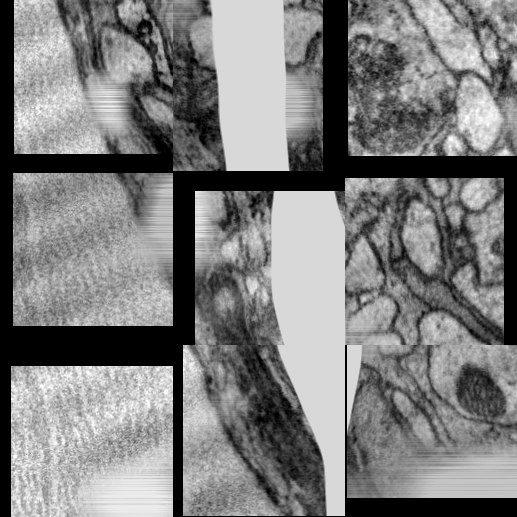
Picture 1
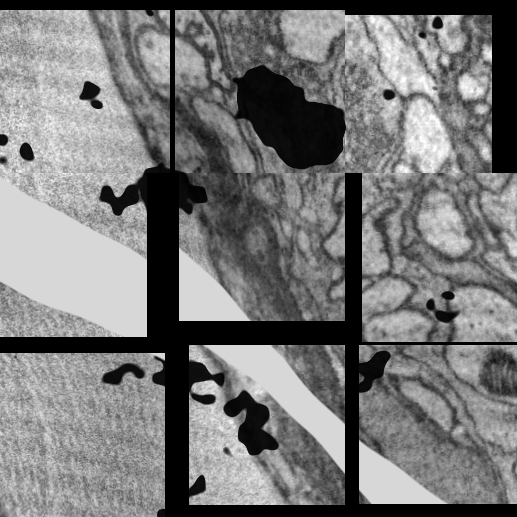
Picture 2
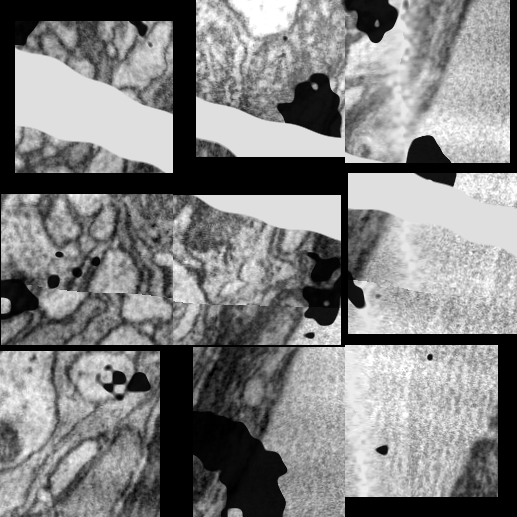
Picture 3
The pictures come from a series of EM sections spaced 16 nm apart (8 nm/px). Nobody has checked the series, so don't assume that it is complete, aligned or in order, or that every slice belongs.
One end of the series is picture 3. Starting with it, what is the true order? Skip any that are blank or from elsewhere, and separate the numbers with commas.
3, 2, 1

